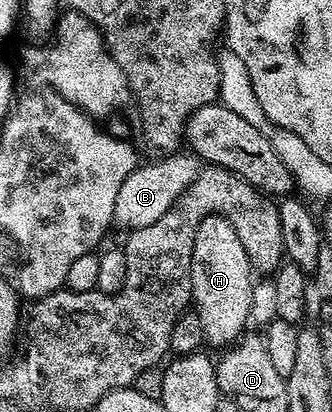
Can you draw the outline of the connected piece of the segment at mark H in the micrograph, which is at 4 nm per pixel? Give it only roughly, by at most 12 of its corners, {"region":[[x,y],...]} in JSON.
{"region":[[223,216],[191,250],[191,304],[206,345],[246,331],[254,283]]}

